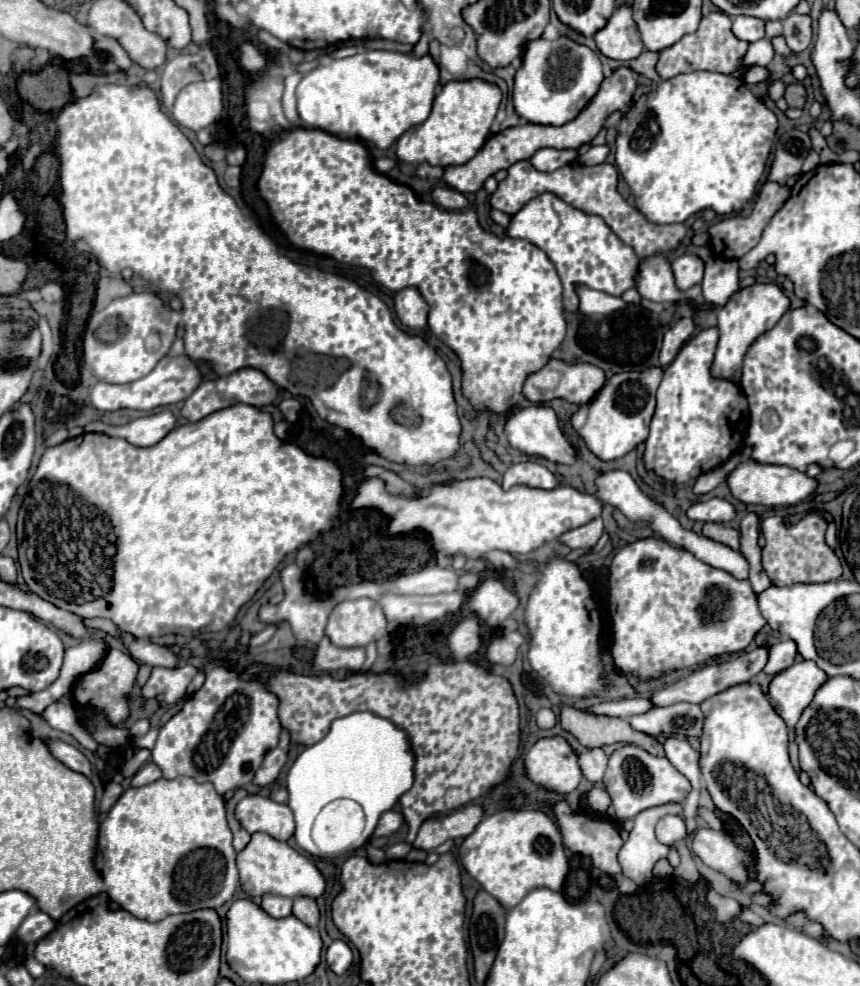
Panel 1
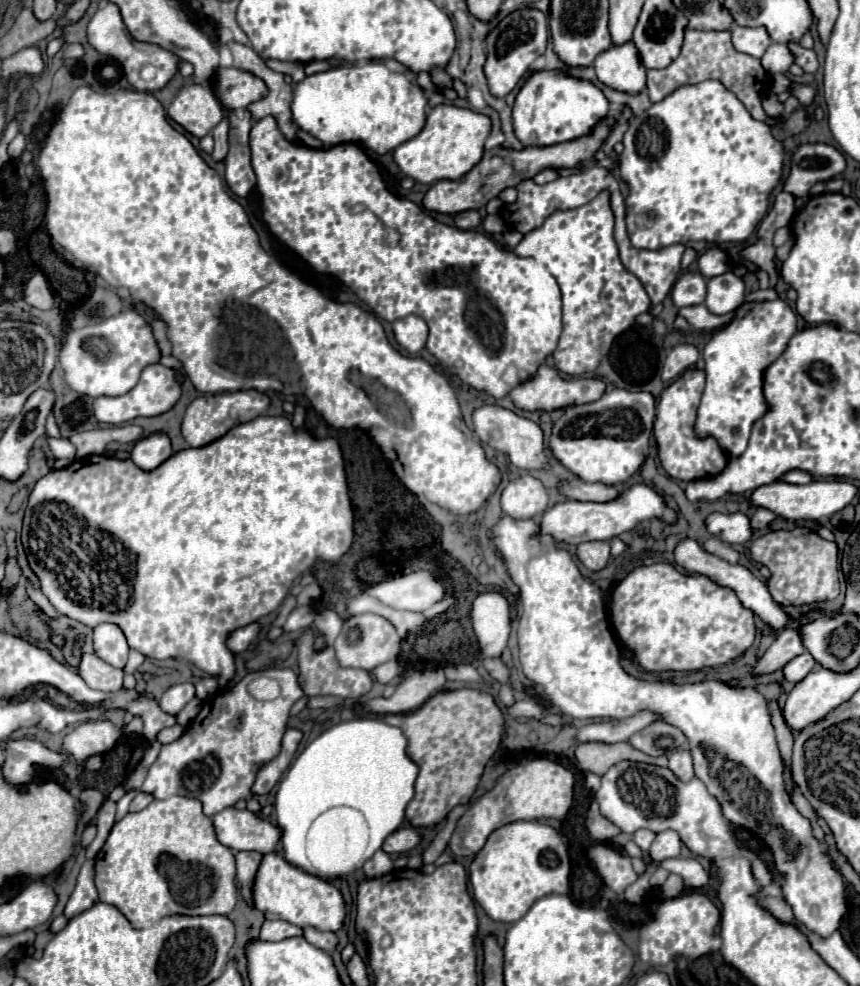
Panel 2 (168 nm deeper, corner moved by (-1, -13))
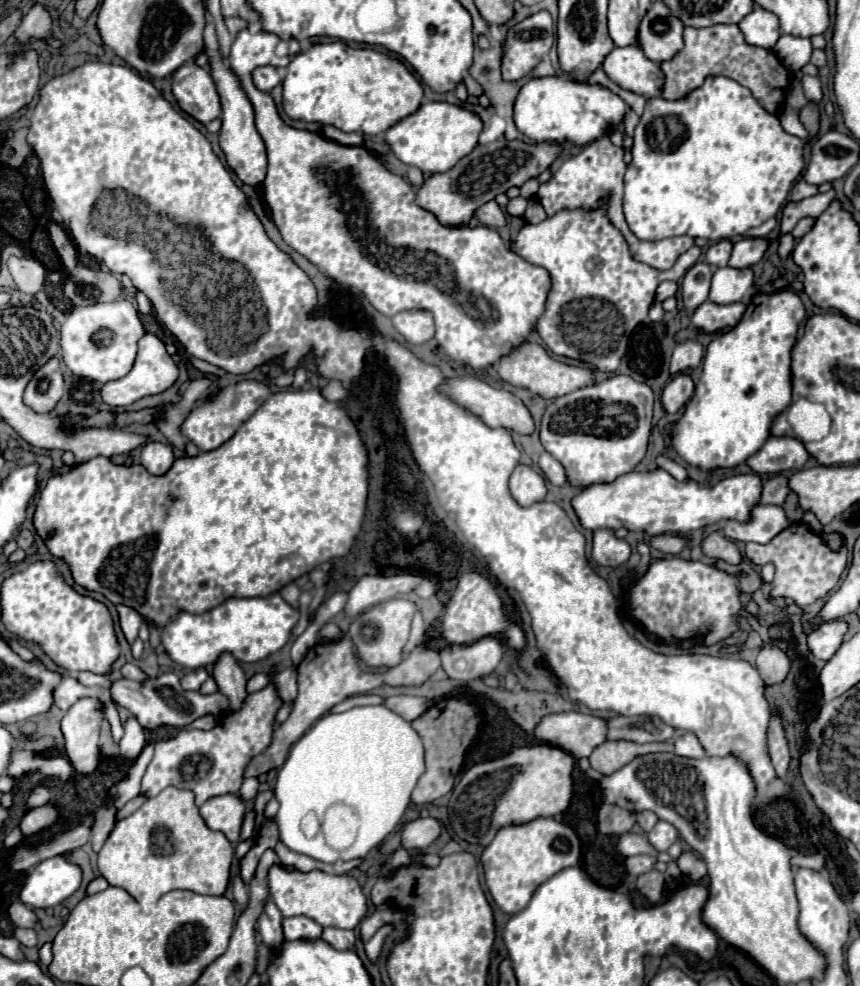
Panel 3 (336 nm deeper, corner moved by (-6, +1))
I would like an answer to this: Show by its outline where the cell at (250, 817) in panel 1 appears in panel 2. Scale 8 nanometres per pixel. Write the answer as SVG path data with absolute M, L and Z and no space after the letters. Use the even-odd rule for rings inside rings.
M226 808L212 816L214 832L218 842L230 850L256 850L260 854L274 852L282 830L266 820L260 820L250 810Z

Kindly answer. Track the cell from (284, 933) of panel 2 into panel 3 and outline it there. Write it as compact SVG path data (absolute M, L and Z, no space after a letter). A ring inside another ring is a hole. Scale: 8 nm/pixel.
M291 916L283 918L283 936L285 940L297 940L297 938L311 938L317 940L321 936L321 926L315 924L315 920L307 916Z

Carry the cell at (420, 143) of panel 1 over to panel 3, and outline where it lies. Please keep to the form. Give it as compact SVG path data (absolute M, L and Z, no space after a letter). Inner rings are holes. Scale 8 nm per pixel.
M425 102L415 114L391 126L385 134L385 140L401 162L433 174L447 172L463 156L467 156L477 146L481 130L483 122L475 112L449 102Z

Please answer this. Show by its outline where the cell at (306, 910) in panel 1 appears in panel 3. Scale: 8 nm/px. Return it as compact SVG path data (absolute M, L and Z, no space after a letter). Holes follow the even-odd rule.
M331 926L323 928L321 938L323 938L325 942L329 942L329 944L331 944L333 948L337 948L337 950L351 950L351 948L355 946L355 942L357 942L357 936L353 934L353 930L331 928Z

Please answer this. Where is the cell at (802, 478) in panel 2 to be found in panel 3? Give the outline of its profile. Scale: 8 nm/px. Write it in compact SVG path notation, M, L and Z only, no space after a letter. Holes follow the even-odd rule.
M771 436L755 456L747 458L747 466L757 474L779 474L801 470L809 460L809 452L803 442L795 438Z

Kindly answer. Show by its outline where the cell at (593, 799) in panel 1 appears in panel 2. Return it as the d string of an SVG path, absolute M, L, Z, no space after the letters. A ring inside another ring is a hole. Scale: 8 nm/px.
M592 802L588 816L586 816L586 828L590 832L590 836L598 842L598 844L608 844L614 836L620 834L618 826L614 826L610 820L606 820L600 812L598 812L598 804Z

